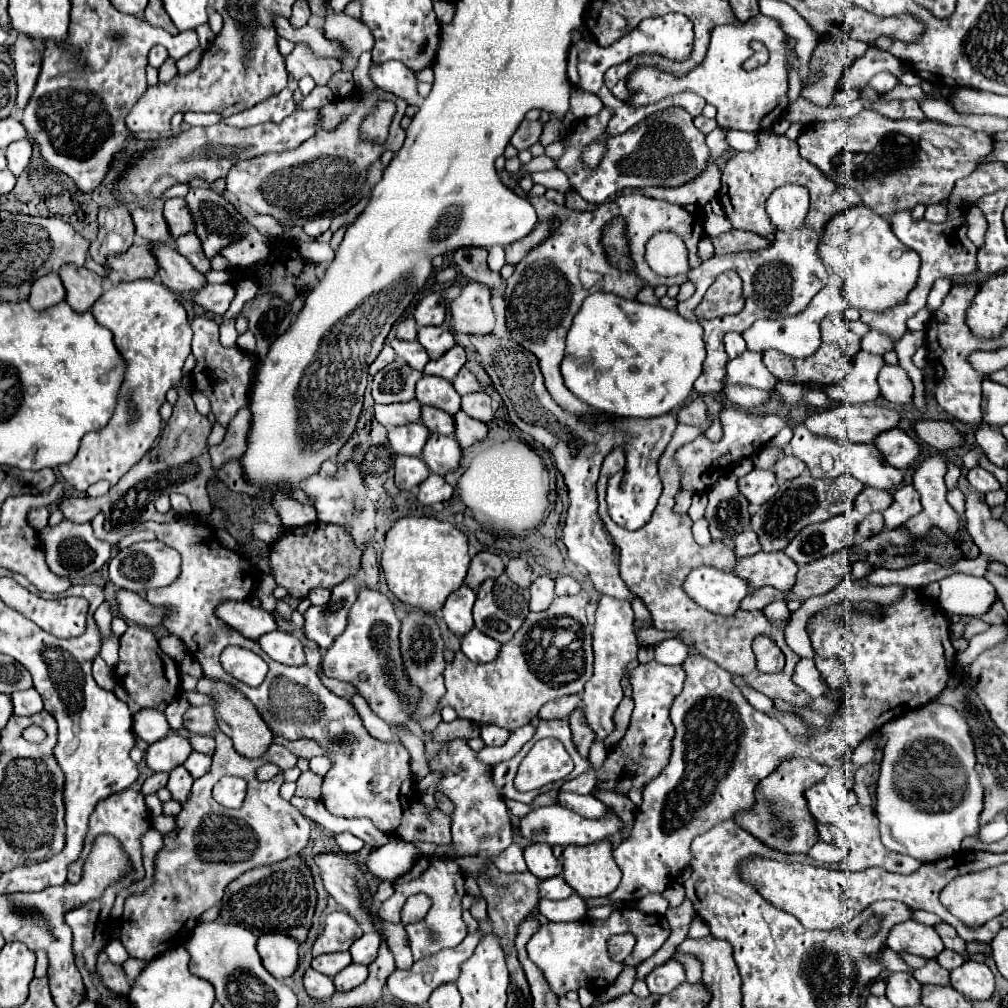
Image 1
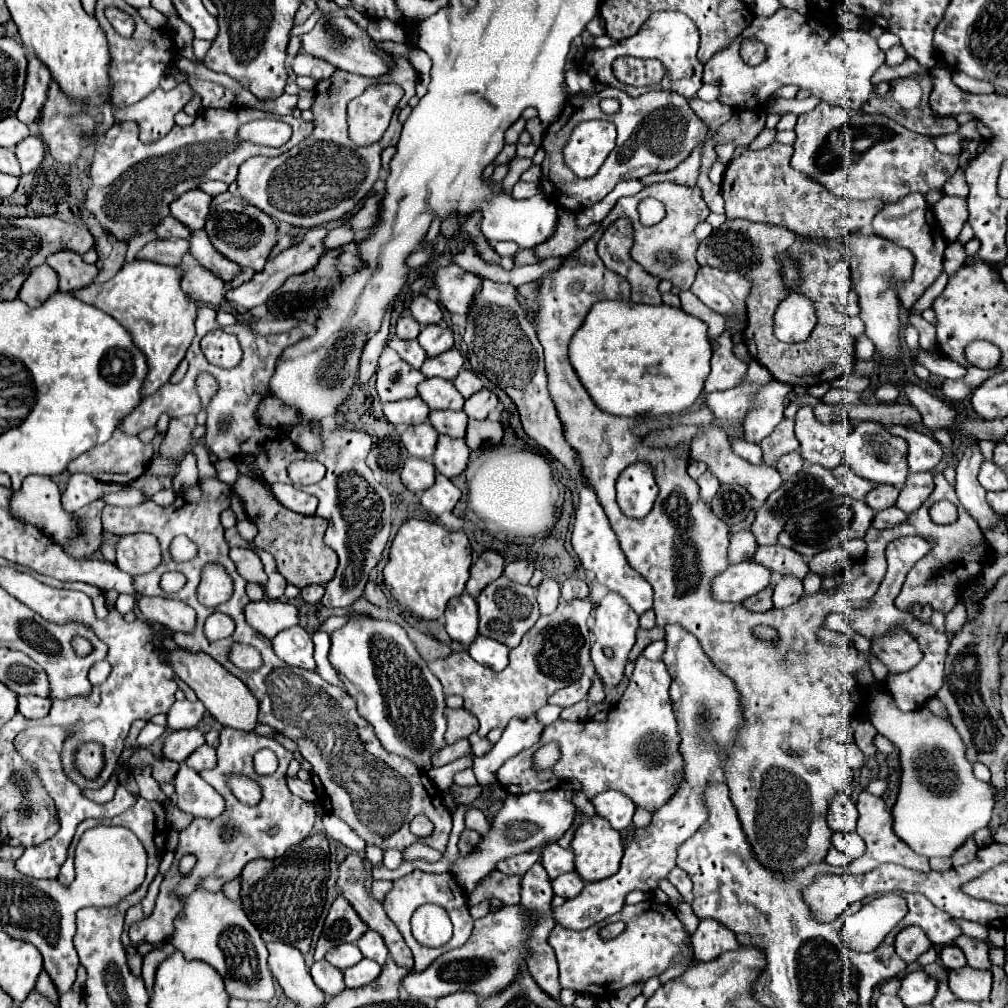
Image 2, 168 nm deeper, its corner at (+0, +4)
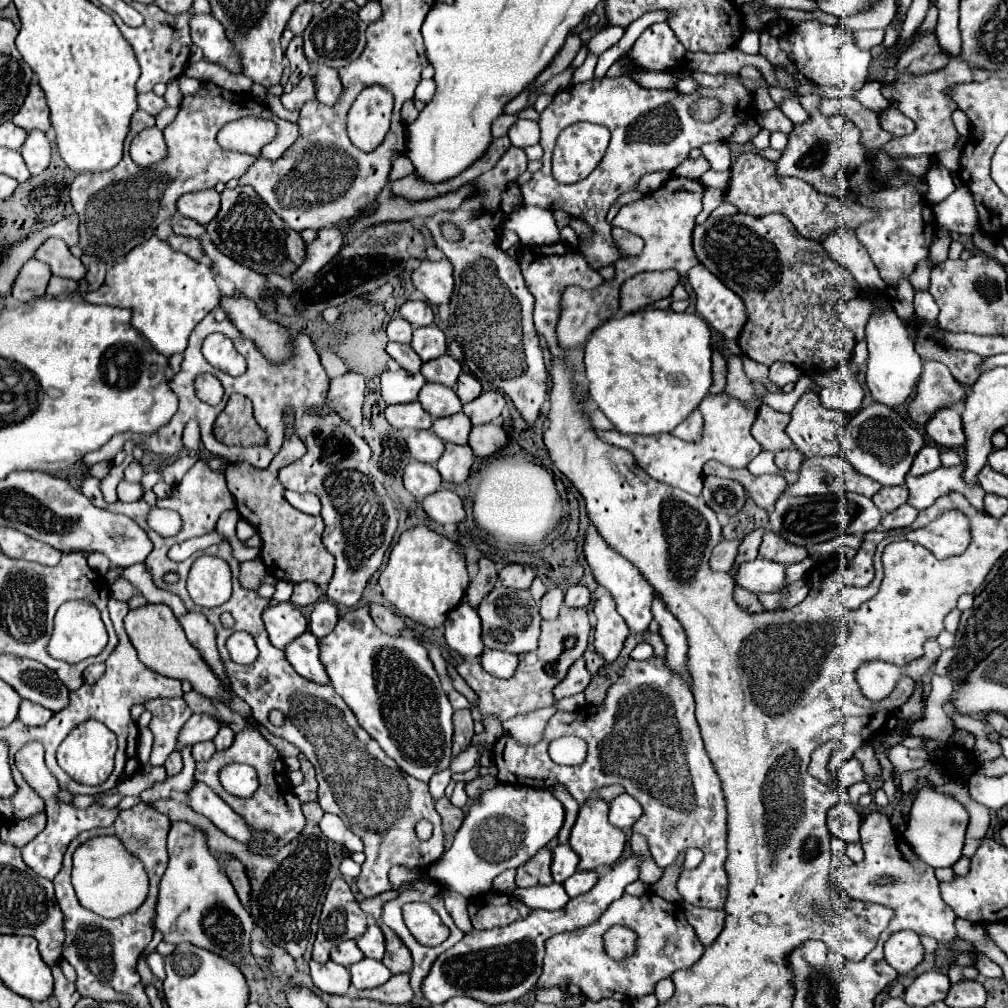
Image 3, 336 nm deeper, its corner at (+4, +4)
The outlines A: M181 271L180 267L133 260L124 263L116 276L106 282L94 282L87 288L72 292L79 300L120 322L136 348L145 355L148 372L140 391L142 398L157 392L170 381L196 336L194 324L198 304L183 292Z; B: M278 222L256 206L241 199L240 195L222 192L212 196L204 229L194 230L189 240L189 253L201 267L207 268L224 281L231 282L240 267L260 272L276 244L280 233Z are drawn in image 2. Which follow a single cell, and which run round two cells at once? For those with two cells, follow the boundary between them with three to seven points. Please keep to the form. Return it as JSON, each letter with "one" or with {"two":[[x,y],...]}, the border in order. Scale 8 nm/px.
{"A":"one","B":{"two":[[204,229],[203,231],[210,243],[226,259],[234,261],[240,266]]}}

